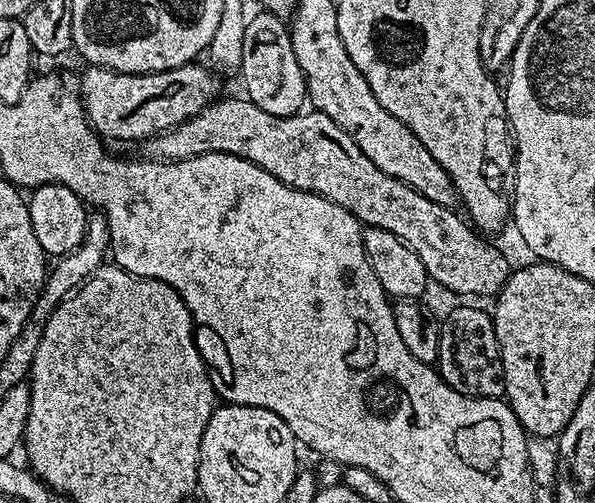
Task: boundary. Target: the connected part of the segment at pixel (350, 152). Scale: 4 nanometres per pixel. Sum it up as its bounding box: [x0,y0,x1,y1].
[142,98,513,298]

